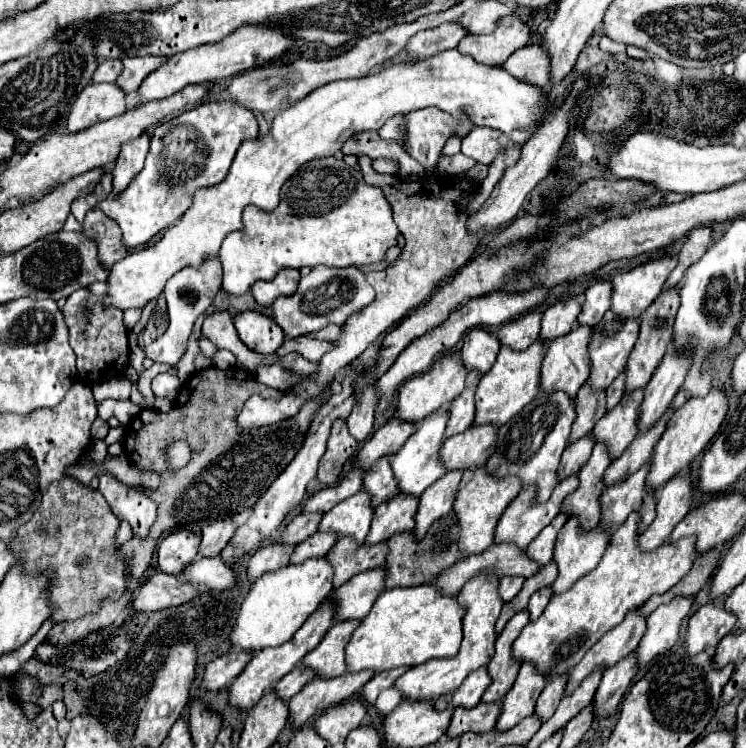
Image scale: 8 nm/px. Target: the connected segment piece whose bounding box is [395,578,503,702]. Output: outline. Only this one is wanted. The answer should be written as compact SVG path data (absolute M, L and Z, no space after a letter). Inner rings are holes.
M475 578L473 582L465 584L465 590L461 590L461 594L457 596L459 604L465 610L463 616L463 642L461 642L461 650L455 658L445 658L445 660L433 660L433 662L425 662L425 666L415 666L409 668L403 676L397 678L395 688L403 694L403 700L411 700L411 702L429 702L429 700L437 700L443 694L455 692L461 682L467 678L469 672L487 666L493 658L493 644L495 644L495 622L499 618L503 600L499 598L497 592L497 578Z

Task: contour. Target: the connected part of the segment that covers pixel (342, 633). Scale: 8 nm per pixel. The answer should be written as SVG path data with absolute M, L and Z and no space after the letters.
M353 620L333 624L319 642L319 646L311 650L301 660L301 664L307 668L311 666L311 670L315 670L315 676L325 680L345 674L345 646L357 626L359 622Z

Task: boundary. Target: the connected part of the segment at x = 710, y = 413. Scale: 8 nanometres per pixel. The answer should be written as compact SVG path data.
M711 390L703 398L689 398L685 406L675 410L667 422L667 428L663 436L659 438L651 462L649 462L649 474L647 474L647 488L651 492L665 486L671 478L685 472L689 464L705 450L705 446L711 442L711 438L721 428L721 422L727 412L727 396L721 390Z

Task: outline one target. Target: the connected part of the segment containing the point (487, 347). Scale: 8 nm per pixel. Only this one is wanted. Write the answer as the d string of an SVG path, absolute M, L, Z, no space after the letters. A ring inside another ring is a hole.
M477 328L471 330L465 338L463 338L463 348L461 348L461 360L463 366L467 370L477 370L481 374L489 372L497 352L499 352L499 342L497 338L493 338L489 332Z

